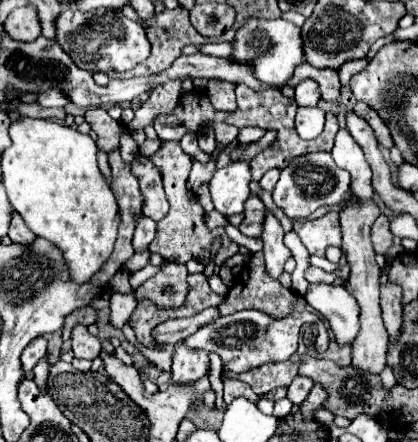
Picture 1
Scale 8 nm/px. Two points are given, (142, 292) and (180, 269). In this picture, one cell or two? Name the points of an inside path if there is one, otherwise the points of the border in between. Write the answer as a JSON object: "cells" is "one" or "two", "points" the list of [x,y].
{"cells":"one","points":[[163,280]]}

